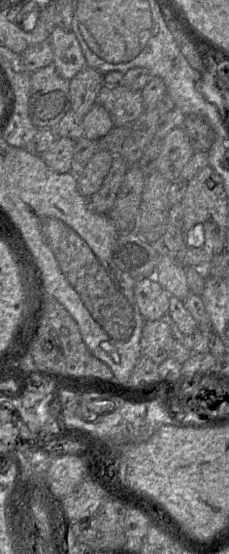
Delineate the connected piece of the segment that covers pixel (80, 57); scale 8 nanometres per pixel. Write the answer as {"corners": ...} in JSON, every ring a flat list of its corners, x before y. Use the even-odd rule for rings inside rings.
{"corners":[[55,27,50,35,53,63,59,75,70,81,87,66,80,43,72,30]]}

